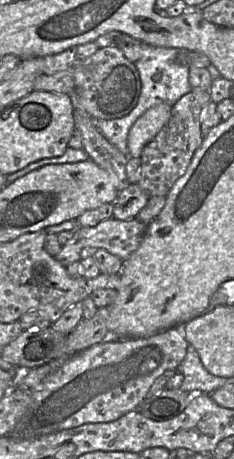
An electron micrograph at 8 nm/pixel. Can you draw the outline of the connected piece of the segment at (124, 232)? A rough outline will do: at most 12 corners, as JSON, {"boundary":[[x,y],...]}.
{"boundary":[[110,218],[77,227],[86,253],[105,249],[124,261],[139,247],[147,225]]}

